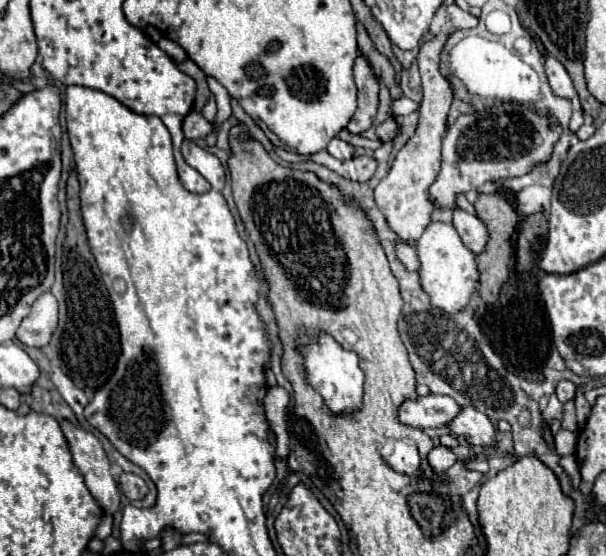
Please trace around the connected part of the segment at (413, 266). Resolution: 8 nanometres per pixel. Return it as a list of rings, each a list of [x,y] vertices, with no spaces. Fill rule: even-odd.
[[[399,244],[397,246],[397,256],[399,256],[399,260],[409,268],[409,270],[419,270],[419,260],[417,260],[417,252],[415,252],[415,248],[411,248],[411,246],[407,246],[407,244]]]

